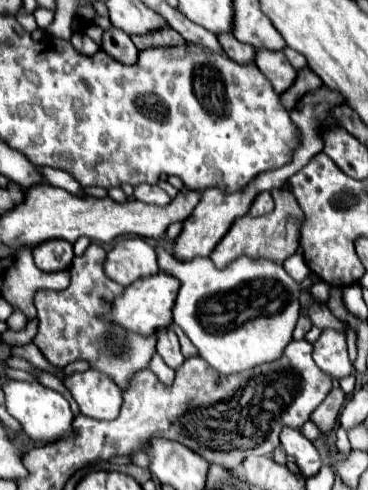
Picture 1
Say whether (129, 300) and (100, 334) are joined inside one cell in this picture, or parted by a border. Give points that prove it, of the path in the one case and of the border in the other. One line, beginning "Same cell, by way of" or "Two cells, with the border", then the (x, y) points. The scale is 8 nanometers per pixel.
Two cells, with the border (103, 321), (115, 324), (115, 326), (120, 326), (126, 331), (143, 335), (144, 337), (155, 334)

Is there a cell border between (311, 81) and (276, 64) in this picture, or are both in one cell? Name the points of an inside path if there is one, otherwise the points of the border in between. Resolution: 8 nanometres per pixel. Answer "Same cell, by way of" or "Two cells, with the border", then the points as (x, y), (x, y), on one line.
Two cells, with the border (281, 94), (284, 93), (284, 91), (290, 90), (290, 87), (294, 85), (296, 79), (298, 78), (298, 70)

